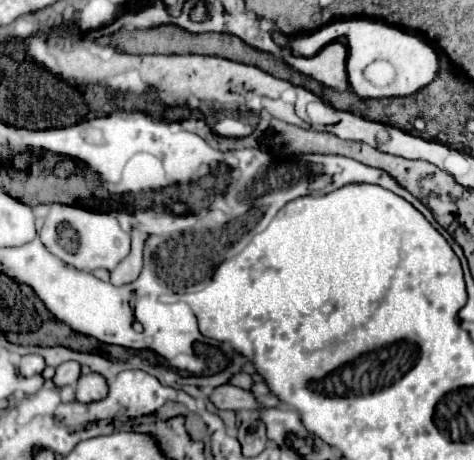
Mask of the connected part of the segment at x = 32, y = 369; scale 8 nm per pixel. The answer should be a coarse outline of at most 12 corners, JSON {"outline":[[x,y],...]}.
{"outline":[[39,354],[21,358],[21,376],[41,374],[47,364]]}

